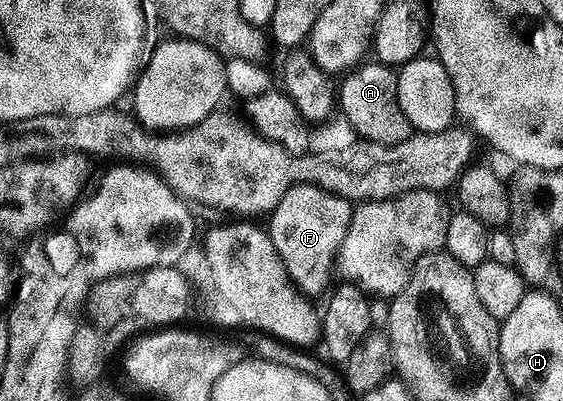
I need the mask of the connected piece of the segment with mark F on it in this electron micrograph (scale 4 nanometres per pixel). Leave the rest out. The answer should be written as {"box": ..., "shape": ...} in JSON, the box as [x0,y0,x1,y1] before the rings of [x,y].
{"box":[266,184,353,295],"shape":[[[314,184],[292,186],[272,209],[266,222],[268,235],[280,254],[286,272],[301,294],[323,295],[333,285],[332,270],[334,274],[338,266],[340,246],[346,240],[352,223],[353,209],[353,203]]]}

